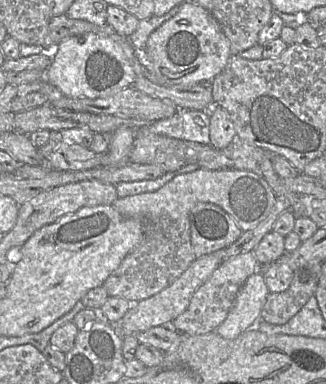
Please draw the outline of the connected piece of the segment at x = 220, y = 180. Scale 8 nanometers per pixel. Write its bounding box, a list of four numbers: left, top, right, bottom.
[103,168,276,302]

